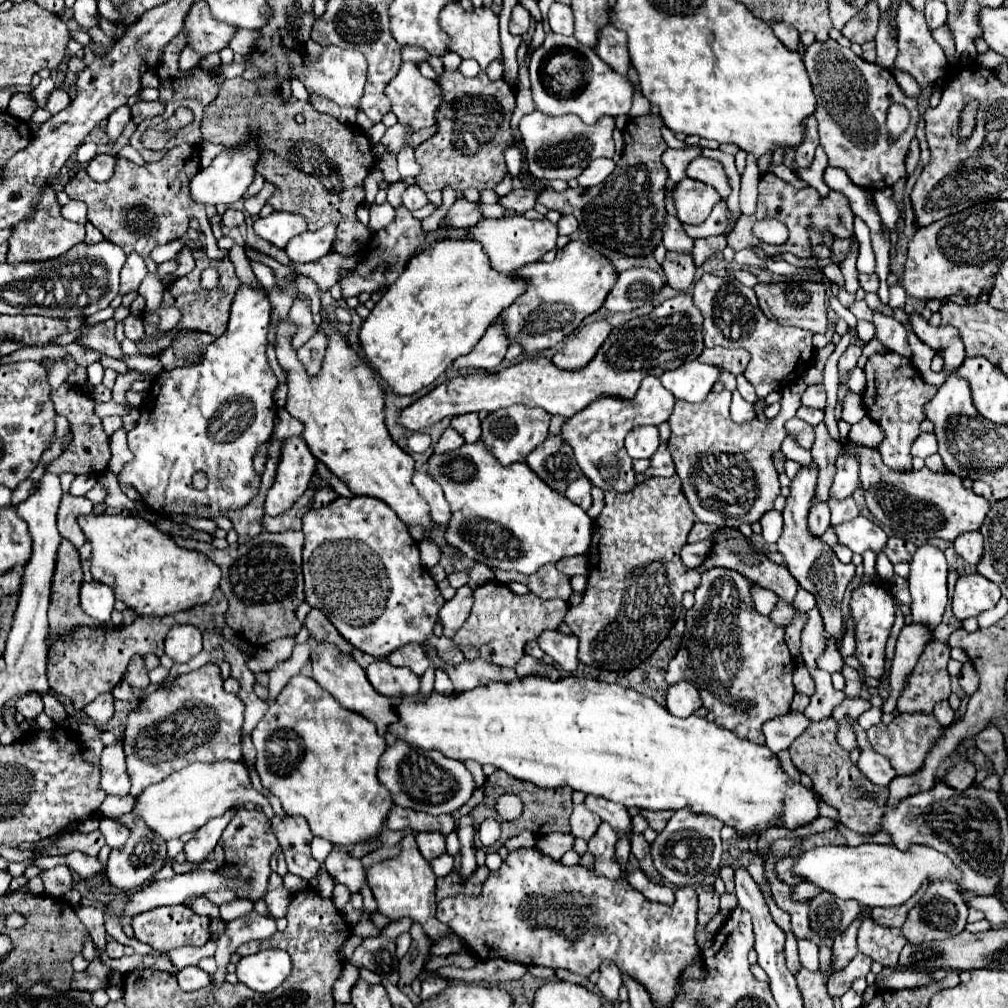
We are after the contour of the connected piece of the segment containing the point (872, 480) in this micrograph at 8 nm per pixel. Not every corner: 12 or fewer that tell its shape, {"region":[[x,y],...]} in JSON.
{"region":[[857,449],[867,509],[915,543],[979,531],[991,505],[953,473],[893,473]]}

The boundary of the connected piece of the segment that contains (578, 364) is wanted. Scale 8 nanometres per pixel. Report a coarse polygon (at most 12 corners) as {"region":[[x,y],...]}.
{"region":[[595,321],[553,355],[561,369],[585,367],[611,333]]}

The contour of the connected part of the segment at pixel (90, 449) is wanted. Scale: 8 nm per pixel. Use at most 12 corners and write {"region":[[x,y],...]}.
{"region":[[63,383],[55,411],[73,441],[45,471],[101,475],[111,451],[95,401]]}

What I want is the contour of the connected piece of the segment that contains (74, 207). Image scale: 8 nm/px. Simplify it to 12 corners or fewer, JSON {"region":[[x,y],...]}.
{"region":[[79,201],[61,207],[65,219],[87,223],[87,209]]}

